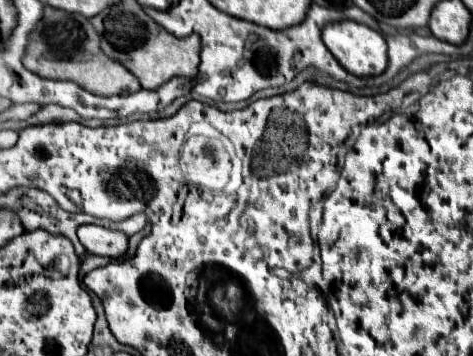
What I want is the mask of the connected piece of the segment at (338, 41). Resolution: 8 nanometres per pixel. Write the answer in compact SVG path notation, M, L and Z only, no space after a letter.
M337 21L329 23L321 31L321 39L325 47L333 53L333 57L353 75L367 77L367 75L379 75L387 67L387 43L385 37L371 29L369 25L357 23L357 21Z

